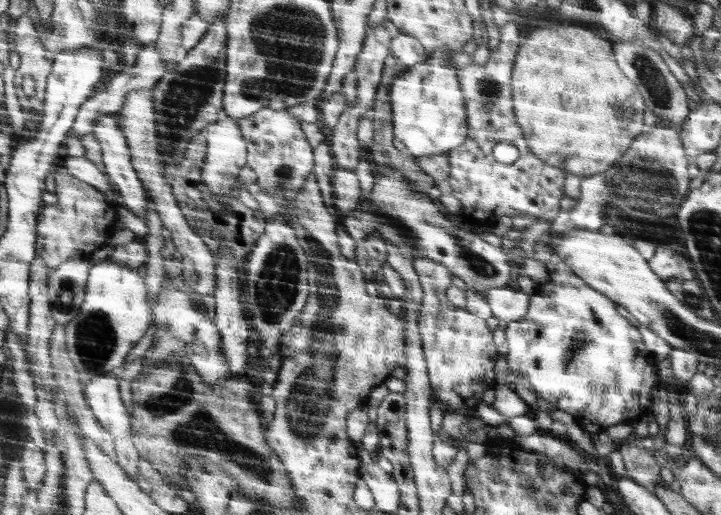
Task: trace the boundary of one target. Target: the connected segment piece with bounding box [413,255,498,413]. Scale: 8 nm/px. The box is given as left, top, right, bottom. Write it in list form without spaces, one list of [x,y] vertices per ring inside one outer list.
[[[416,255],[413,267],[423,290],[418,330],[434,397],[433,403],[440,404],[444,410],[450,412],[472,413],[483,403],[484,393],[496,384],[494,363],[498,352],[492,342],[492,332],[479,315],[456,306],[447,297],[453,277],[447,266]]]

